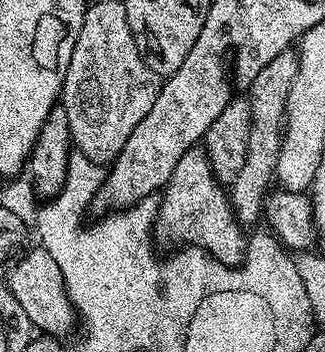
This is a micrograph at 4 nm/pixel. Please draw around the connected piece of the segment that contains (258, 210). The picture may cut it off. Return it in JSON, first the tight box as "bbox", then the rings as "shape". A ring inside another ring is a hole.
{"bbox":[228,48,298,227],"shape":[[[288,48],[276,55],[272,63],[265,65],[260,70],[260,75],[256,75],[256,79],[252,79],[250,84],[248,100],[252,111],[252,131],[248,131],[248,159],[244,159],[240,175],[236,175],[236,179],[228,187],[234,217],[243,227],[263,220],[266,199],[276,181],[276,163],[280,159],[282,130],[286,127],[286,100],[288,93],[292,91],[292,83],[296,83],[297,70],[298,54],[293,48]]]}

